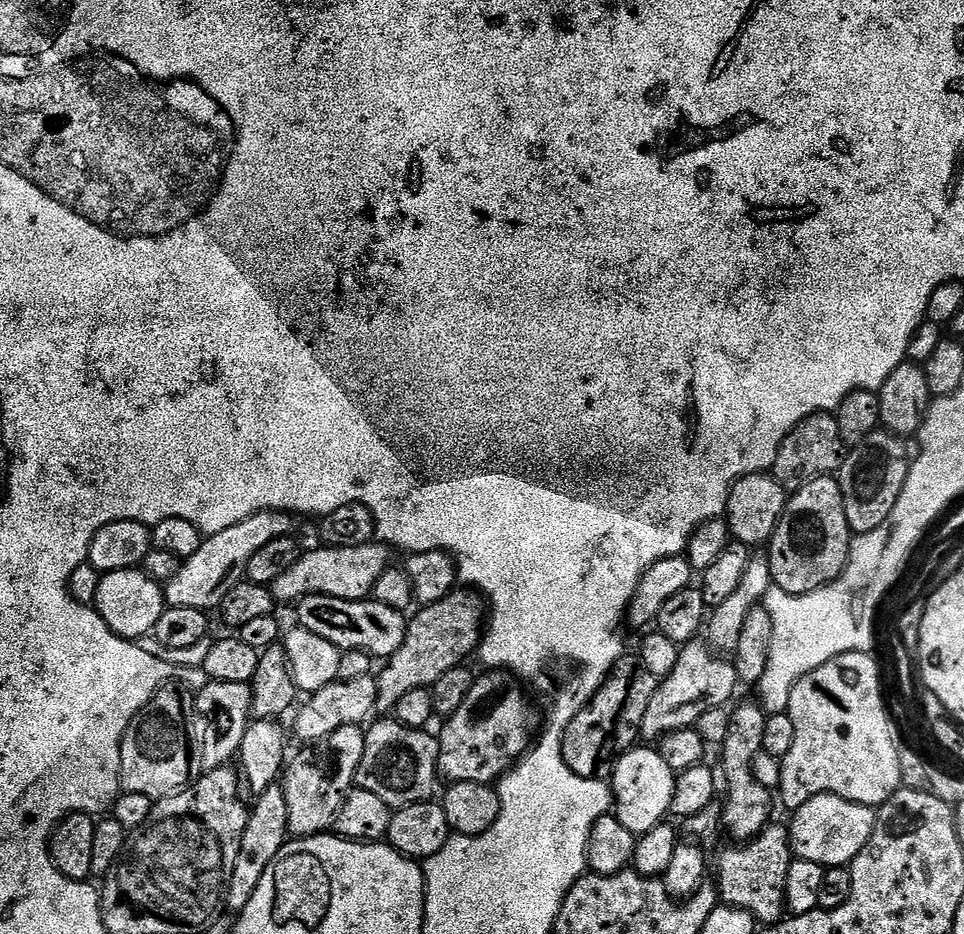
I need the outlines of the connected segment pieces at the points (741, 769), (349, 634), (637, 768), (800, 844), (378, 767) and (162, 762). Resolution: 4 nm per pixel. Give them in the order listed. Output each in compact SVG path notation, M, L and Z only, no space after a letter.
M759 703L740 704L730 711L730 727L726 734L726 742L722 745L724 752L724 776L732 780L728 784L728 796L724 800L722 828L733 836L733 841L747 842L767 828L772 816L773 789L762 786L758 778L754 778L752 763L754 754L762 750L762 733L766 731L768 716Z
M308 596L300 604L296 616L299 627L318 634L320 638L326 638L336 648L345 653L362 652L369 657L381 656L387 658L393 656L402 646L406 638L406 616L399 608L391 608L380 604L374 598L352 598L356 600L343 600L340 596Z
M633 746L621 756L617 756L610 777L614 815L618 822L622 822L622 826L626 826L626 830L630 830L637 838L643 836L654 825L663 823L671 813L677 777L677 773L672 772L670 766L666 766L659 750L652 746L640 747Z
M833 792L812 796L791 813L790 839L795 859L818 862L825 869L843 868L851 865L852 859L870 842L876 825L875 807L855 804Z
M380 718L377 724L371 724L367 725L364 733L362 762L356 771L355 787L378 794L378 798L393 810L423 800L431 801L438 780L439 739L424 728L411 728L395 718Z
M172 686L160 688L152 700L130 722L120 743L120 783L125 793L149 798L173 795L189 783L188 724L184 721L184 700Z

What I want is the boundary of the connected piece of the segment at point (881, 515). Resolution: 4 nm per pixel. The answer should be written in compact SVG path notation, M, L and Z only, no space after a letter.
M877 430L860 444L851 445L841 459L838 479L846 522L853 533L878 530L878 526L890 518L890 510L894 510L894 502L898 502L898 494L902 494L910 463L910 452L904 449L904 444L901 437L887 430Z

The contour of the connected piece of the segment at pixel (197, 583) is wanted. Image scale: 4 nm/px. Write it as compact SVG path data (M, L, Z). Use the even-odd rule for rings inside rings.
M279 510L259 512L222 530L213 532L201 539L200 548L188 560L177 567L172 579L166 584L166 600L174 608L219 609L222 598L234 590L236 584L245 579L250 558L266 542L274 542L274 538L289 535L288 527L293 517Z

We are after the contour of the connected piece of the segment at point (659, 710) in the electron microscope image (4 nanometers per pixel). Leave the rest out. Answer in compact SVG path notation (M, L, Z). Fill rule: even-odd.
M696 638L683 645L674 670L657 683L654 698L650 698L650 706L646 706L646 718L642 718L640 727L641 737L648 742L659 741L665 732L693 727L706 710L725 707L738 689L738 681L735 663L728 661L727 664L724 660L727 659L713 651L703 639Z

